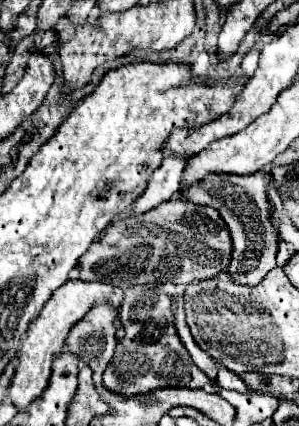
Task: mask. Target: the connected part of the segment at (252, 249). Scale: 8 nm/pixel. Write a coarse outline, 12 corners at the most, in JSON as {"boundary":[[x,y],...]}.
{"boundary":[[261,172],[225,178],[219,210],[233,234],[227,272],[257,286],[279,232]]}

